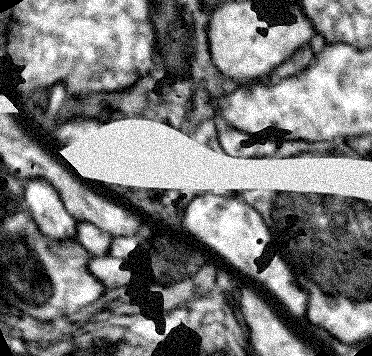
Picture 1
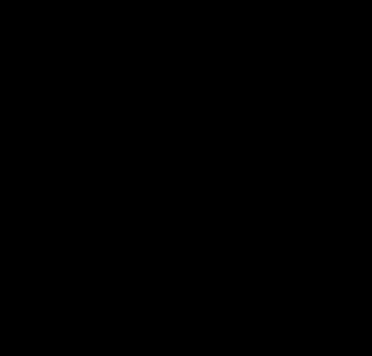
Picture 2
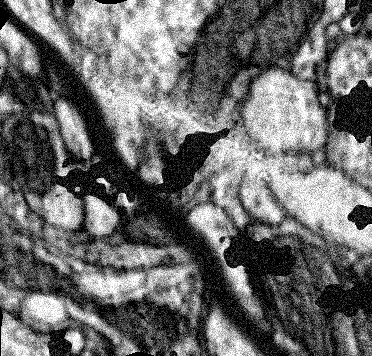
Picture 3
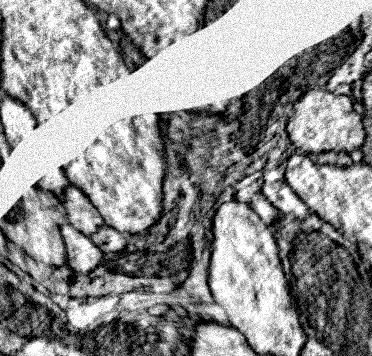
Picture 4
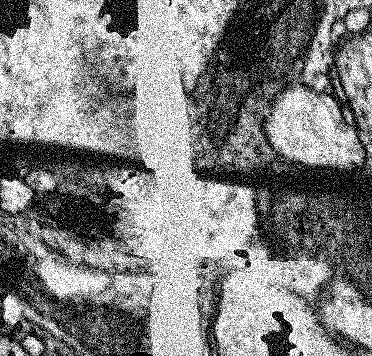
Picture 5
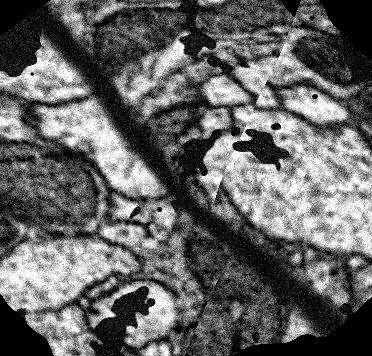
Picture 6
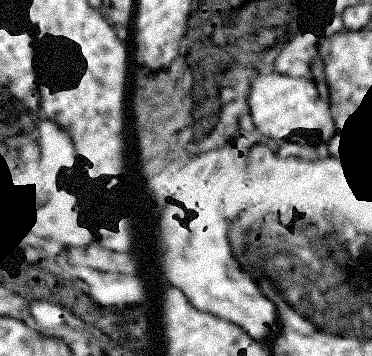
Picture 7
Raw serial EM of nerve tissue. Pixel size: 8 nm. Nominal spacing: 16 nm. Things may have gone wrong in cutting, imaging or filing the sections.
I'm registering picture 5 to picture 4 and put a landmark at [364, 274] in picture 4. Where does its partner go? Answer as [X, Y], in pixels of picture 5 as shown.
[362, 206]

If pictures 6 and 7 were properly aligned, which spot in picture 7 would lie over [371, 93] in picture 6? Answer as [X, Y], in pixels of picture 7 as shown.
[7, 125]

